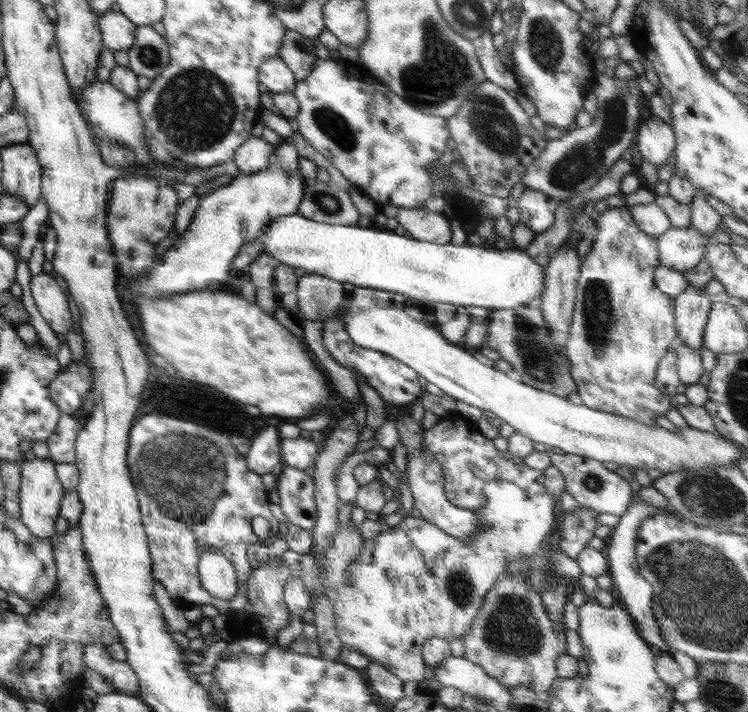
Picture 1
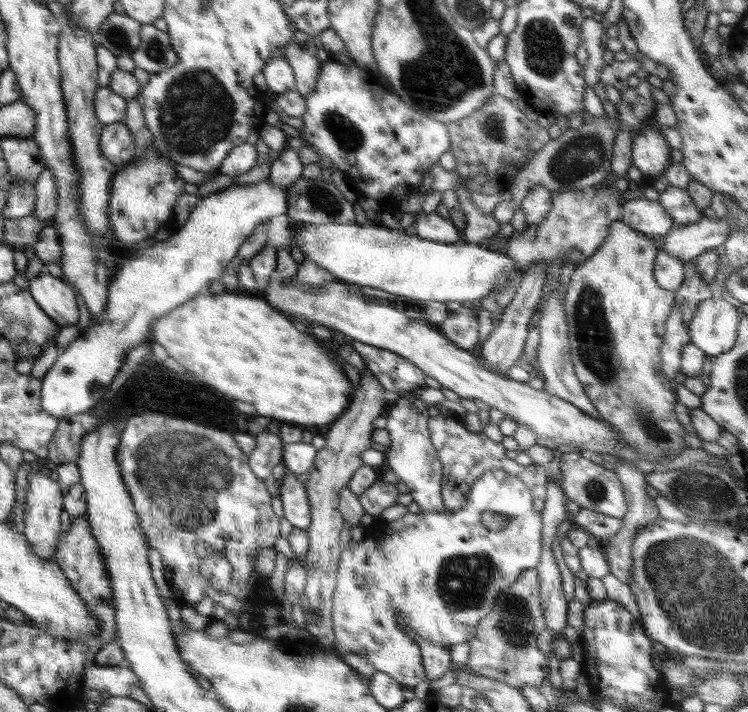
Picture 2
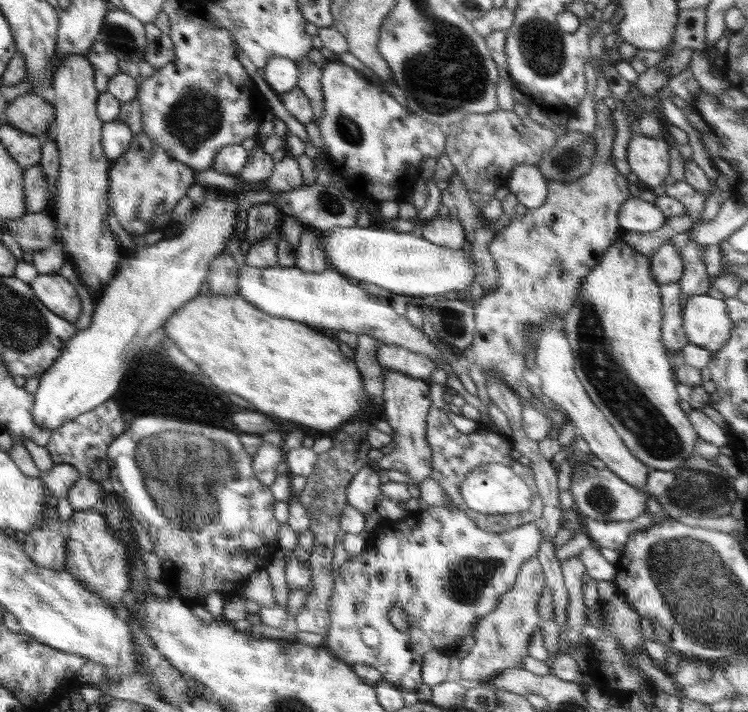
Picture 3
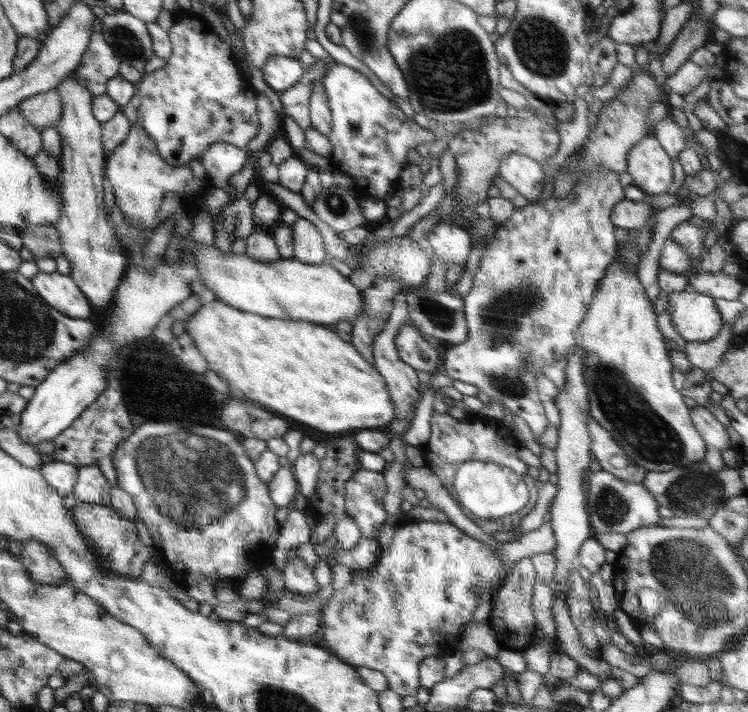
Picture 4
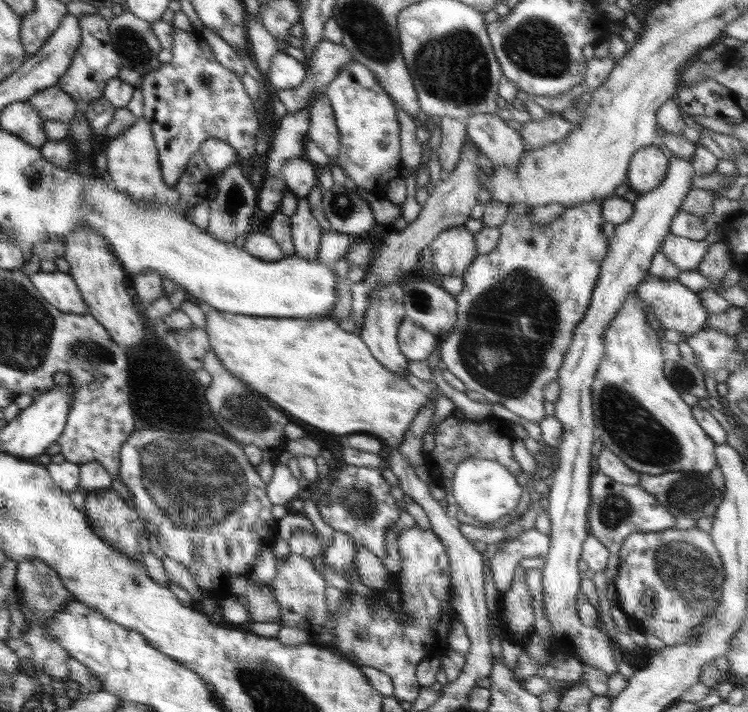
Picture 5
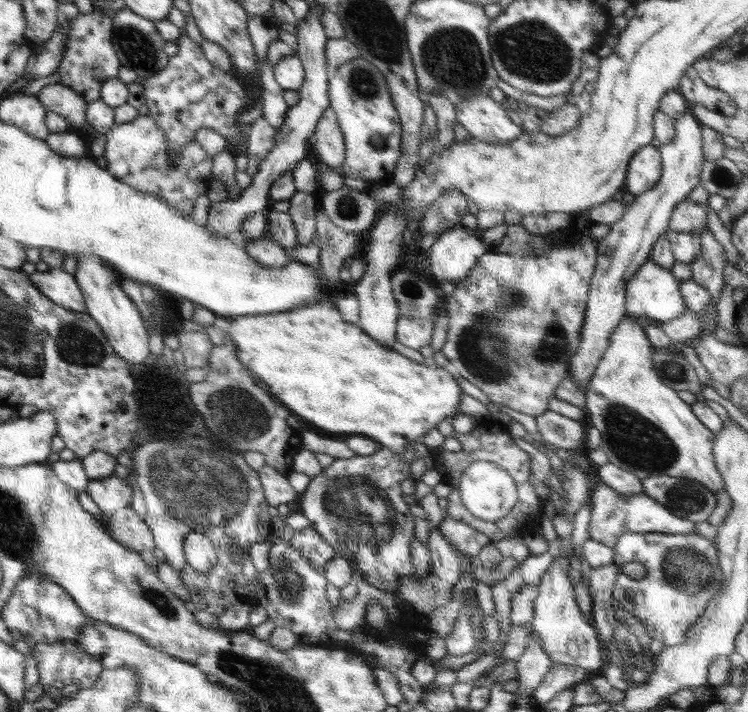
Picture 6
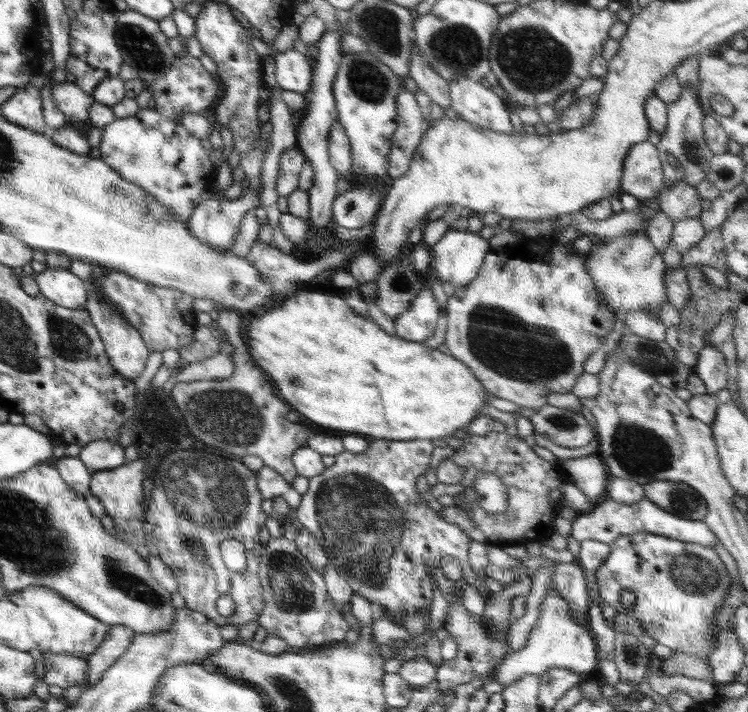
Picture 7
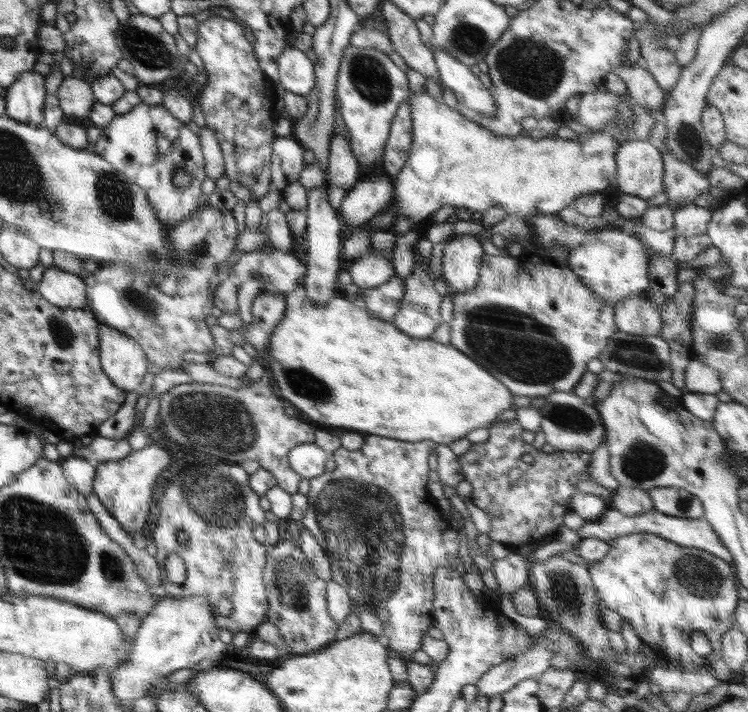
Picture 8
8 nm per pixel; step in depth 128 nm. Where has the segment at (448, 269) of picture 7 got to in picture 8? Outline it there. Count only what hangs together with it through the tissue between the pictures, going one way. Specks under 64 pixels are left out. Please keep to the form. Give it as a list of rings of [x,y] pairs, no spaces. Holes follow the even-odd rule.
[[[455,235],[444,246],[442,274],[455,293],[471,291],[478,283],[483,258],[489,251],[476,235]]]

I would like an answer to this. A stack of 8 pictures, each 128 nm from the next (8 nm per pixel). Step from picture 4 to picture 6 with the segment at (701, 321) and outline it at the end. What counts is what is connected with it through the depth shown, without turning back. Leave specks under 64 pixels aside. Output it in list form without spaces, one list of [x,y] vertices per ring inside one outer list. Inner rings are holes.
[[[650,256],[640,266],[640,270],[626,284],[626,302],[624,309],[627,314],[650,317],[659,323],[670,322],[686,312],[686,301],[680,293],[680,281],[669,270],[658,266]]]

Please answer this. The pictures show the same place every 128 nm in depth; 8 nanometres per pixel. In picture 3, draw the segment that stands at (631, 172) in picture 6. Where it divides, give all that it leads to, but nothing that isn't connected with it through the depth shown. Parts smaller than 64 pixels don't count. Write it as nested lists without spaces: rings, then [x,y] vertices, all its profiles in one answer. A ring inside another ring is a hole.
[[[635,134],[628,144],[628,163],[640,181],[653,190],[661,190],[670,181],[669,140],[666,135],[648,138]]]

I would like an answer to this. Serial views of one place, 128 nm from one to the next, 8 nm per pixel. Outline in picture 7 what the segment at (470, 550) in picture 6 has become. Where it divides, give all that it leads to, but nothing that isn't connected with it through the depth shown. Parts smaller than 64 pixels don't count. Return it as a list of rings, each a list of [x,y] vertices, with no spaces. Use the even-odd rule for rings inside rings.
[[[371,439],[370,446],[368,446],[364,452],[353,453],[345,450],[335,456],[336,461],[332,464],[332,466],[325,468],[319,475],[309,479],[308,491],[302,495],[300,505],[298,505],[298,509],[296,509],[295,519],[300,521],[302,526],[316,537],[318,544],[327,551],[328,559],[332,564],[335,564],[335,566],[339,568],[340,574],[345,578],[350,589],[365,597],[370,603],[378,602],[381,606],[386,607],[386,609],[388,609],[388,613],[390,612],[390,615],[396,615],[397,620],[405,611],[410,611],[412,609],[412,611],[423,612],[420,609],[432,603],[433,594],[431,589],[431,580],[426,574],[426,565],[430,565],[433,568],[437,567],[439,560],[444,556],[454,556],[461,560],[461,568],[465,580],[470,582],[472,587],[478,589],[484,599],[489,597],[491,594],[490,590],[486,588],[484,582],[480,582],[478,580],[478,577],[468,562],[468,548],[470,548],[472,537],[468,536],[466,531],[460,529],[460,526],[452,524],[440,517],[437,512],[428,506],[428,502],[422,499],[418,490],[416,490],[417,478],[421,474],[426,474],[432,458],[434,446],[433,441],[430,439],[418,439],[411,441],[386,441],[381,439]]]

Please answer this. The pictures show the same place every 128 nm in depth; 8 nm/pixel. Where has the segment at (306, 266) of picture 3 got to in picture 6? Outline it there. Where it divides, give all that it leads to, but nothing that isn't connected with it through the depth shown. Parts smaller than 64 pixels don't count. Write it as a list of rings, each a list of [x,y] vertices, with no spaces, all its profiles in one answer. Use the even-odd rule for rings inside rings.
[[[296,191],[294,196],[289,198],[289,203],[289,216],[294,224],[297,244],[315,242],[314,236],[317,234],[315,213],[319,207],[318,200],[312,193]]]

